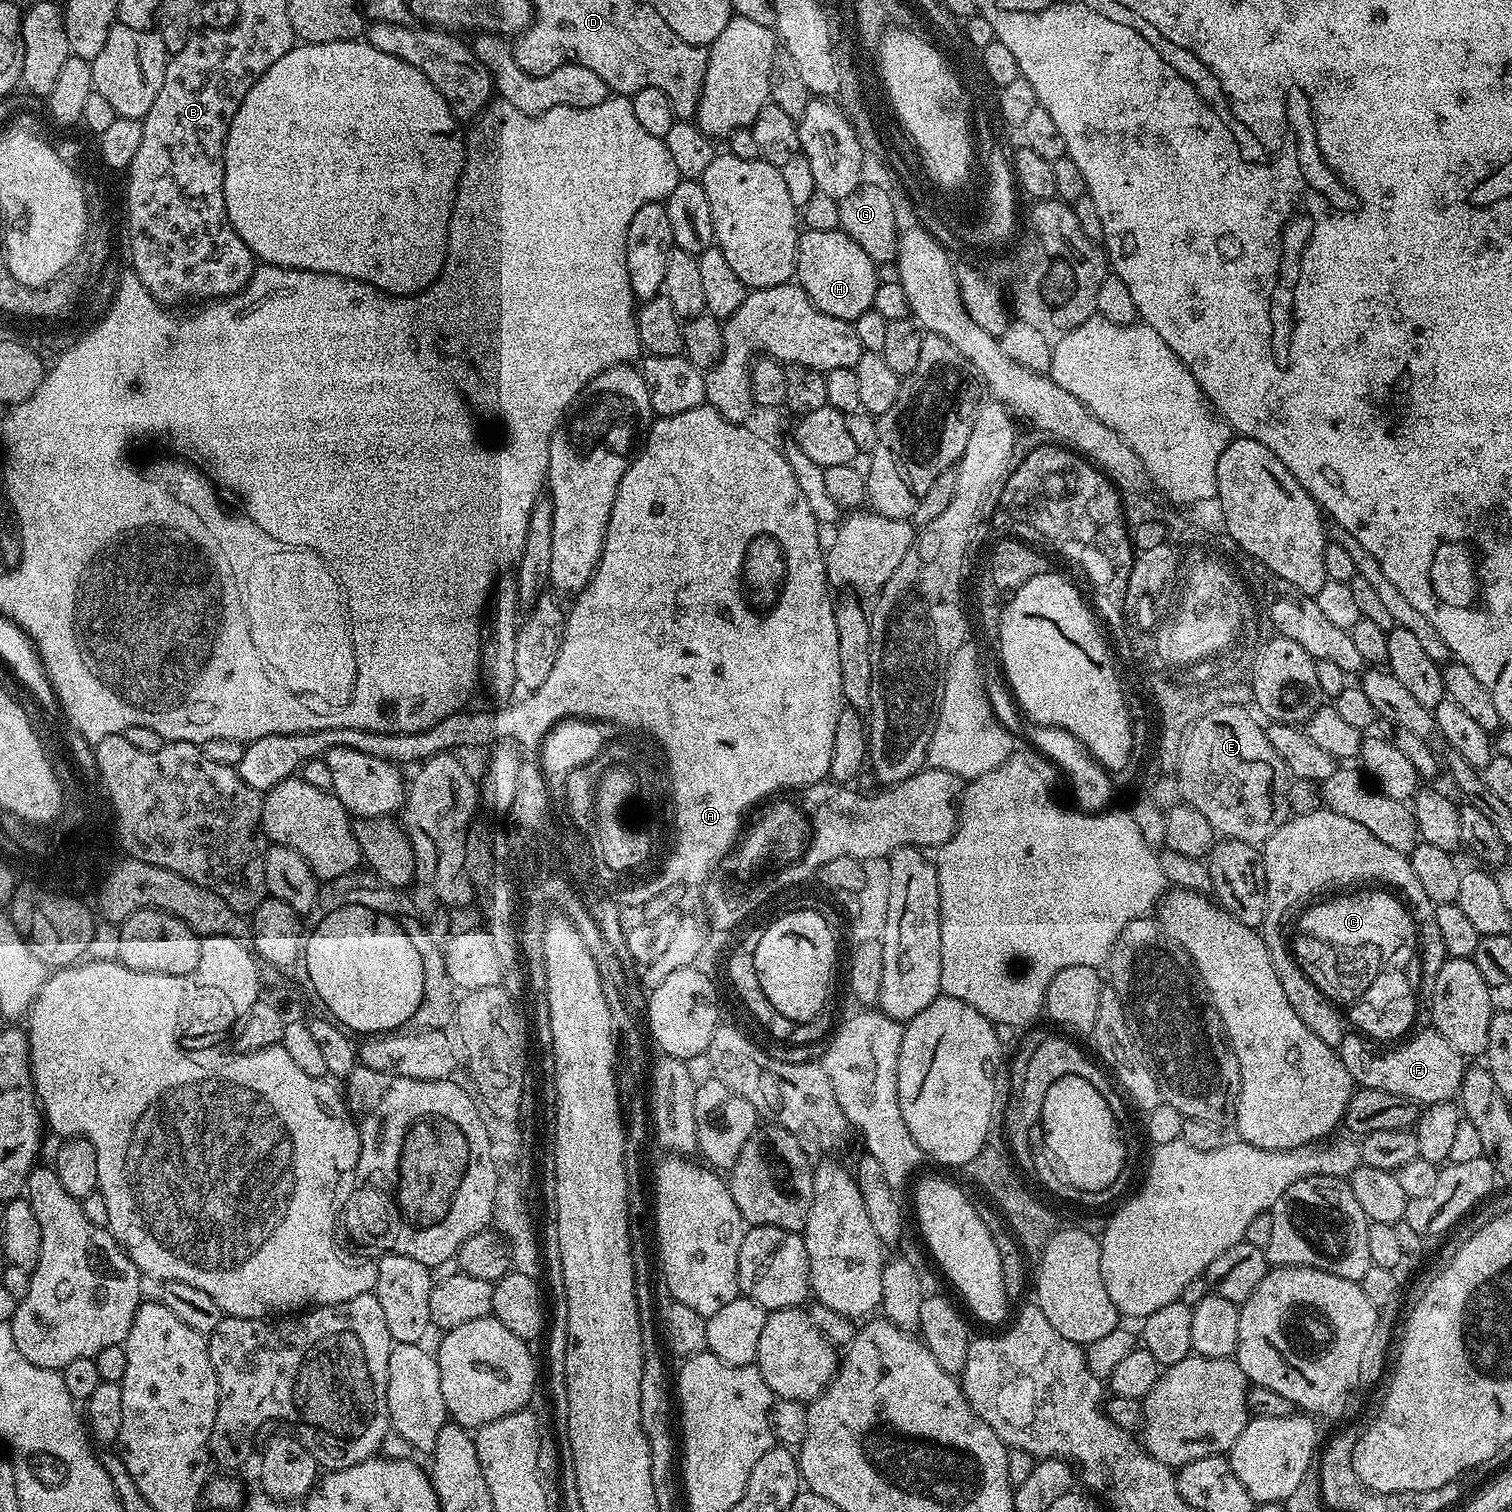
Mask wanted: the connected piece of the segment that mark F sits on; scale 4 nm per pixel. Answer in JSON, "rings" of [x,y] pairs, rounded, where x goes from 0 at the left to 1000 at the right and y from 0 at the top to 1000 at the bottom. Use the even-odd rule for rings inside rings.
{"rings":[[[944,682],[938,683],[935,688],[931,687],[919,692],[921,693],[919,696],[907,696],[902,691],[903,688],[901,685],[890,684],[885,694],[886,702],[888,705],[890,705],[895,718],[899,720],[917,721],[919,724],[935,728],[939,731],[960,728],[966,721],[970,707],[969,699],[966,698],[964,694],[962,694],[962,692],[959,692],[959,689],[956,689],[952,683]]]}

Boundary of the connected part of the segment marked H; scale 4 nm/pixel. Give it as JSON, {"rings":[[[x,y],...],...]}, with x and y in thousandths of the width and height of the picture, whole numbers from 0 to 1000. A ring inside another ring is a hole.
{"rings":[[[532,152],[529,153],[529,159],[526,163],[526,185],[529,190],[533,192],[533,194],[538,200],[538,202],[541,202],[541,205],[544,205],[552,210],[565,213],[570,208],[577,206],[577,201],[580,190],[579,176],[573,168],[573,165],[570,165],[570,163],[567,163],[567,160],[563,159],[559,153],[555,152],[552,153],[549,152],[538,152],[538,153]]]}

